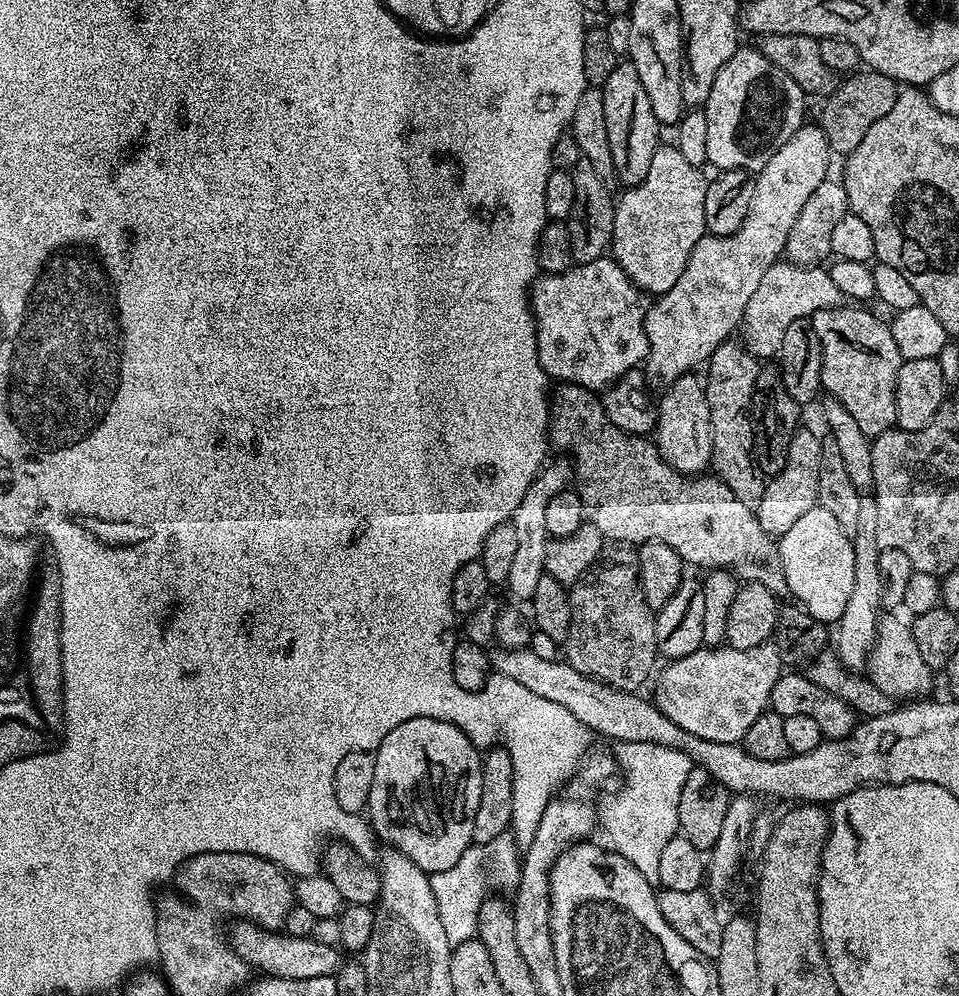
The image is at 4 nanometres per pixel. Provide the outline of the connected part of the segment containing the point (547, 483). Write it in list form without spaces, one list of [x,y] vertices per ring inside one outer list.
[[[550,464],[541,467],[540,473],[532,479],[530,490],[526,490],[522,502],[518,502],[518,510],[510,521],[514,534],[518,534],[518,547],[514,553],[514,562],[506,588],[507,591],[512,591],[514,599],[524,600],[524,602],[531,601],[534,590],[537,589],[538,580],[546,574],[544,559],[546,558],[546,546],[550,539],[546,530],[546,506],[550,506],[550,498],[565,491],[570,484],[569,465],[567,468],[564,464]]]

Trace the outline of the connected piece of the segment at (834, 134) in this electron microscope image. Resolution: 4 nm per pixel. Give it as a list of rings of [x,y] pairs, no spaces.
[[[860,70],[837,83],[836,89],[823,101],[824,109],[820,112],[818,127],[824,131],[828,139],[829,149],[833,153],[847,154],[862,142],[870,126],[883,118],[896,101],[898,85],[886,74],[871,70]]]

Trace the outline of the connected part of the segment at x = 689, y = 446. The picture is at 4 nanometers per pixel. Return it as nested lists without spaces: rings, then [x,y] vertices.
[[[696,374],[679,376],[663,389],[664,397],[658,400],[654,443],[662,458],[671,468],[685,474],[700,474],[712,462],[712,427],[710,406],[706,402],[704,380]]]

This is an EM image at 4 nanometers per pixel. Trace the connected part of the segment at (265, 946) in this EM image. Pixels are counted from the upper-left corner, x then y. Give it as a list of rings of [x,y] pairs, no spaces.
[[[237,919],[230,931],[230,943],[234,951],[260,974],[286,978],[287,980],[305,980],[335,976],[342,963],[342,952],[337,945],[318,942],[313,936],[290,936],[280,930],[261,928],[259,924]]]

